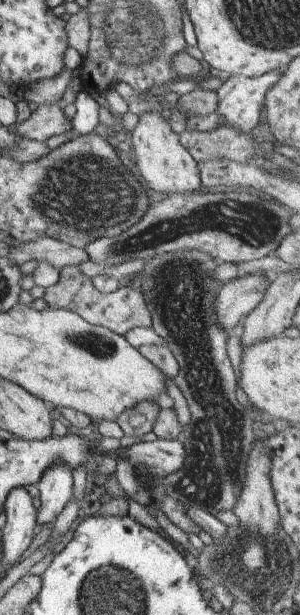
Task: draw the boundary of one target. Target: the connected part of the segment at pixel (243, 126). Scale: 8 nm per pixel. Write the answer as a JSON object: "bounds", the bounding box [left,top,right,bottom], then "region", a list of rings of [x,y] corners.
{"bounds":[216,71,282,133],"region":[[[271,71],[258,77],[245,77],[242,74],[233,74],[217,88],[218,106],[216,113],[225,120],[225,124],[235,125],[242,132],[250,133],[260,122],[260,115],[264,107],[266,94],[272,89],[282,76],[282,72]]]}

